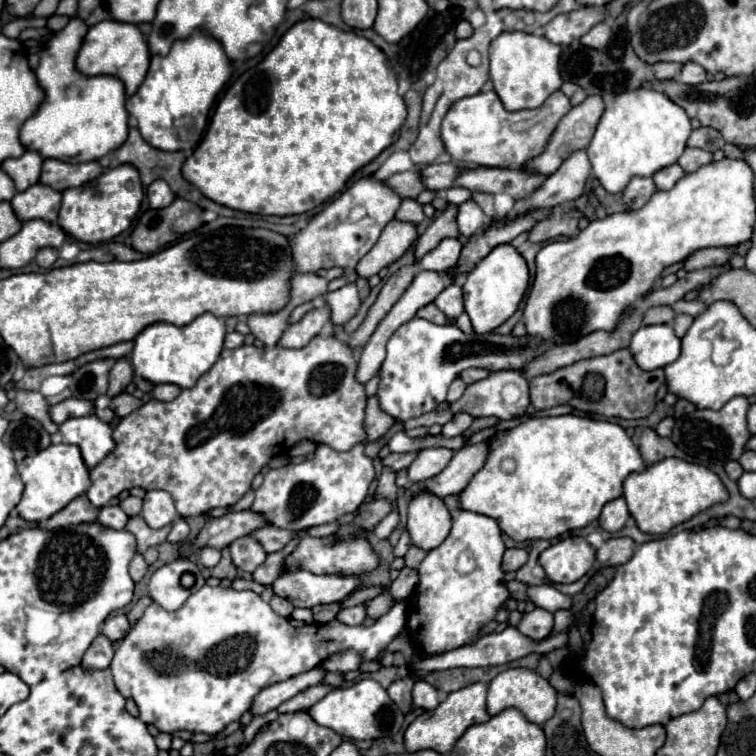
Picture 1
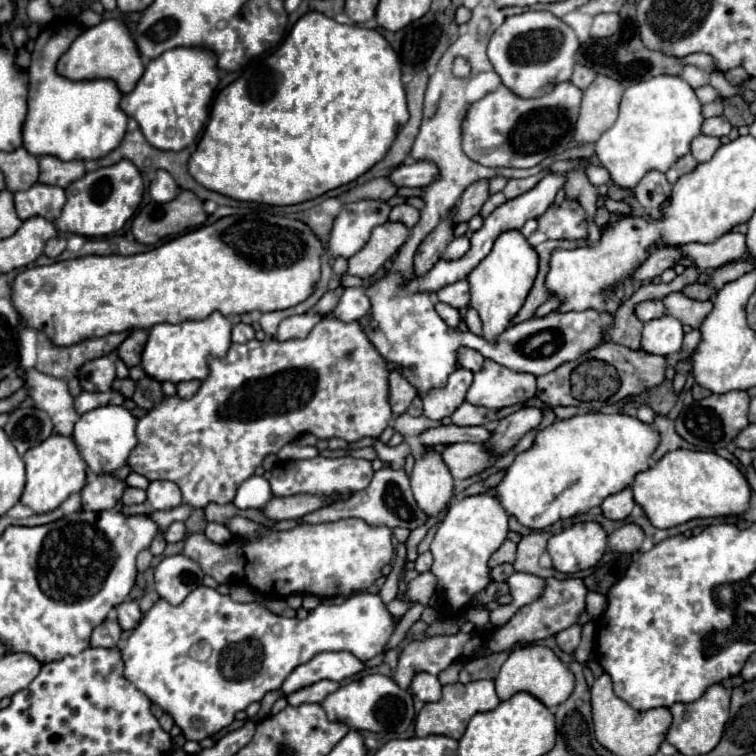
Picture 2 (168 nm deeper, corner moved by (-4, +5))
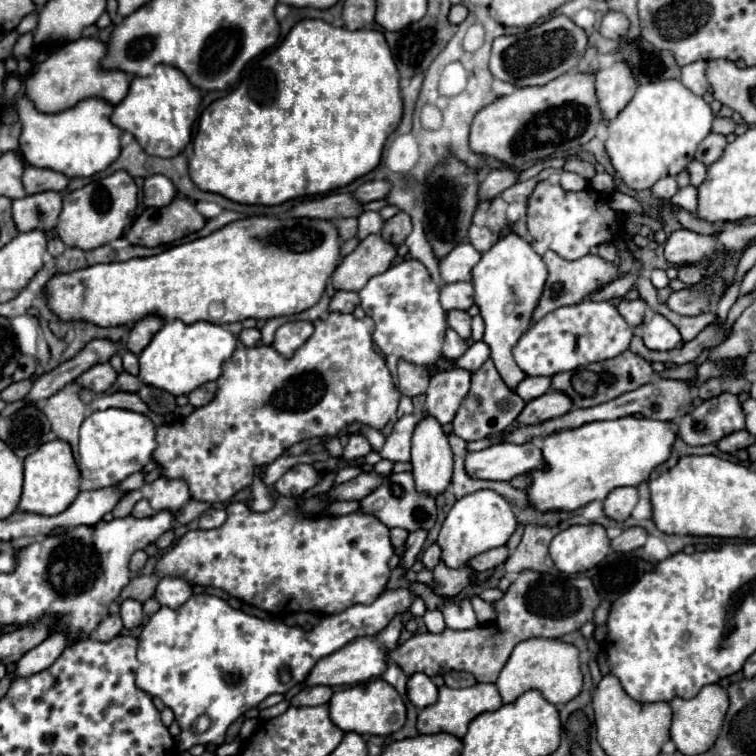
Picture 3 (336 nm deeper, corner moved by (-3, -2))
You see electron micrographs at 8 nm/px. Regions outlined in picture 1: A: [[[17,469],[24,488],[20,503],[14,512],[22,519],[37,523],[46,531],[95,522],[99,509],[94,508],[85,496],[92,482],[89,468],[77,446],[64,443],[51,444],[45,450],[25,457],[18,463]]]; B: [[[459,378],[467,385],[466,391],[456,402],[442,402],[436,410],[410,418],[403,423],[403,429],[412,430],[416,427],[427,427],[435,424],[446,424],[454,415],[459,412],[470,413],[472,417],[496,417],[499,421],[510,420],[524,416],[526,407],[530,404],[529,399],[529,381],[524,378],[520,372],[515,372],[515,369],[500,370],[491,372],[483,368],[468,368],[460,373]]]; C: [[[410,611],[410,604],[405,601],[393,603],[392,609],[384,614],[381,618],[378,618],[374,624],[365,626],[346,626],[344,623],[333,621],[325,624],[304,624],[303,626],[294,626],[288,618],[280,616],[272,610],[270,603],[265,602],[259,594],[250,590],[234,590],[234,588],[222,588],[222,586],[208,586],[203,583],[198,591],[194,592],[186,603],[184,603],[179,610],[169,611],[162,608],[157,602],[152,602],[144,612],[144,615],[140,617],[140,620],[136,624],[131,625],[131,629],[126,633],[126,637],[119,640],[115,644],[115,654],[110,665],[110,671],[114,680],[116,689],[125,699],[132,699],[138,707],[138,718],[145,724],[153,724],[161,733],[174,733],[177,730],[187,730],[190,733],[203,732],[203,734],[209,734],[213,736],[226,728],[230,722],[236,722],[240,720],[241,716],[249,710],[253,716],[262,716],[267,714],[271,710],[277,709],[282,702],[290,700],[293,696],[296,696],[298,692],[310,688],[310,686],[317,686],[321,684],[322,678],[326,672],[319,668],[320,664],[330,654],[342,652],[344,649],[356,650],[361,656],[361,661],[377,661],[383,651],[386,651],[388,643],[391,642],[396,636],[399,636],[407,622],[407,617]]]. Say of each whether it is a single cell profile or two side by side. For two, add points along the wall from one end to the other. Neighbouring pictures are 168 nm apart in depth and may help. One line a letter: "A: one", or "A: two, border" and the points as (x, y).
A: two, border (84, 495), (74, 497), (62, 509), (56, 511), (39, 525)
B: two, border (491, 373), (479, 380), (467, 385)
C: two, border (318, 667), (312, 667), (283, 681), (267, 685), (253, 698), (249, 709)

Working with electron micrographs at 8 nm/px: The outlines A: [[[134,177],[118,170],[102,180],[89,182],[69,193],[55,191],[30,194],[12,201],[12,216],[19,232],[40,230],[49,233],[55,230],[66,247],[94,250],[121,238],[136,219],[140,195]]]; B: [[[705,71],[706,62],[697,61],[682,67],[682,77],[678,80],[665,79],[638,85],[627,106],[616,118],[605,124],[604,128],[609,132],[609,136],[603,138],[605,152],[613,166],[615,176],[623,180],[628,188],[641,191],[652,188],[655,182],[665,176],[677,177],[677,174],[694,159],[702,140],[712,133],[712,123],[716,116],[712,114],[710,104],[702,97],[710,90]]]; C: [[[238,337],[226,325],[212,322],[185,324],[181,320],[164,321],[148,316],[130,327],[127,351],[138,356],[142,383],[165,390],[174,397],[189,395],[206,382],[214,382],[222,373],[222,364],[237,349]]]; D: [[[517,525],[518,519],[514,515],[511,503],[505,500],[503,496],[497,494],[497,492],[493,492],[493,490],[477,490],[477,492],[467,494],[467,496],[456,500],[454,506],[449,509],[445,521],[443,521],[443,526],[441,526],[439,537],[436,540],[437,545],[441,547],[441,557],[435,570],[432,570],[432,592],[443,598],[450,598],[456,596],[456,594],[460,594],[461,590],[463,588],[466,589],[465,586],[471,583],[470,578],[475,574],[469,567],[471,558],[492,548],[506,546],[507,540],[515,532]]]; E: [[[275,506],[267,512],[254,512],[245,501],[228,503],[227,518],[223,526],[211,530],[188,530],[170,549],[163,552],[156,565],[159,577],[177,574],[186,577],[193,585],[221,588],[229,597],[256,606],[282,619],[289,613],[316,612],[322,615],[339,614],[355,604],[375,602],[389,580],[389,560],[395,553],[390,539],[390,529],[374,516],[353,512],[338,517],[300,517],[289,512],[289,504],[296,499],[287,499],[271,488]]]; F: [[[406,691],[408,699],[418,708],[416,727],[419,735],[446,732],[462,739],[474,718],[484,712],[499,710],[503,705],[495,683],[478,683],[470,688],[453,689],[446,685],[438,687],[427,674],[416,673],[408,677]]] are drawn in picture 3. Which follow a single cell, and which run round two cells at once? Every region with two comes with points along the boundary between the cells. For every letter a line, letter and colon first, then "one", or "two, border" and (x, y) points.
A: two, border (62, 193), (61, 210), (55, 229)
B: two, border (680, 79), (690, 91), (701, 96)
C: two, border (164, 321), (148, 344), (138, 354), (138, 357)
D: two, border (440, 561), (448, 567), (468, 567)
E: one
F: two, border (438, 687), (437, 699), (432, 704), (426, 705), (418, 711)

